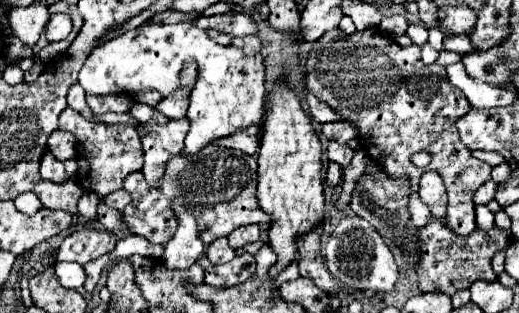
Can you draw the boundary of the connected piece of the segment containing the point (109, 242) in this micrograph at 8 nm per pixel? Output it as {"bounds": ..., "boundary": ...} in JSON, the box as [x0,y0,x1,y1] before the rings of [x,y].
{"bounds":[57,229,117,265],"boundary":[[[81,229],[65,237],[57,251],[57,261],[77,261],[85,265],[87,261],[93,261],[101,257],[103,253],[109,253],[115,249],[117,237],[109,235],[107,231],[95,231],[95,229]]]}

